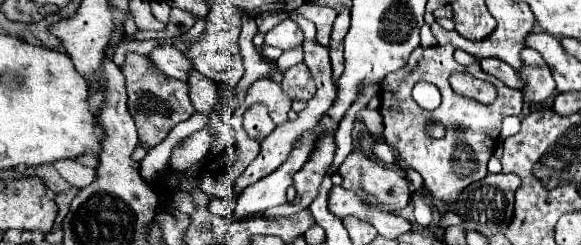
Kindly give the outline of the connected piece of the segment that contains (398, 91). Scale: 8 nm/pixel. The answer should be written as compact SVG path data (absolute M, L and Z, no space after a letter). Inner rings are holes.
M441 44L427 50L417 48L411 54L407 66L401 68L399 72L389 74L381 84L381 114L383 114L387 144L395 146L401 152L403 160L407 160L421 174L421 178L425 180L425 190L447 206L453 206L457 202L459 192L463 192L469 184L487 176L487 160L491 158L493 148L497 144L501 120L509 114L519 114L523 108L523 96L519 90L511 90L495 76L485 74L479 64L461 66L459 62L455 62L453 52L455 46L451 44ZM453 72L469 72L475 78L495 84L499 92L497 100L485 106L481 102L455 94L449 86L449 76ZM419 80L427 80L441 90L443 102L435 112L431 112L433 116L427 116L423 108L419 108L417 102L411 98L411 88ZM431 118L445 124L447 128L445 138L431 140L425 134L425 122Z

